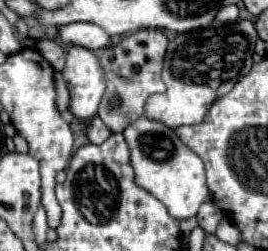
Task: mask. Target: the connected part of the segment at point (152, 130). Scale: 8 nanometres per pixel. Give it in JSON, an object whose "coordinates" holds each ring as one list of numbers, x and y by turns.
{"coordinates":[[139,117,131,125,127,125,127,129,123,129,123,137,129,145,131,167,135,169,135,183,147,189,147,193,151,193,155,199,159,199,167,207,171,217,195,217,199,205,211,199,205,183,203,161,179,141,173,129,165,127,163,123,149,121,147,117]]}

